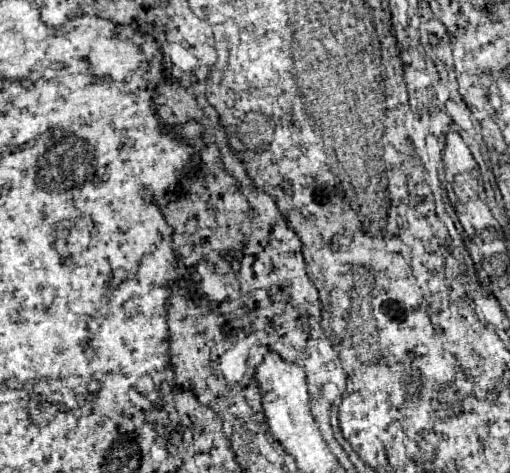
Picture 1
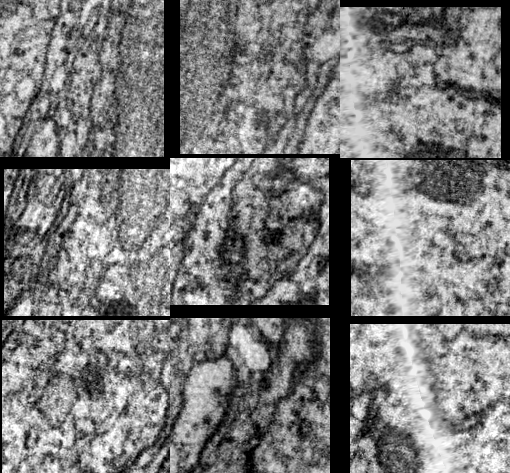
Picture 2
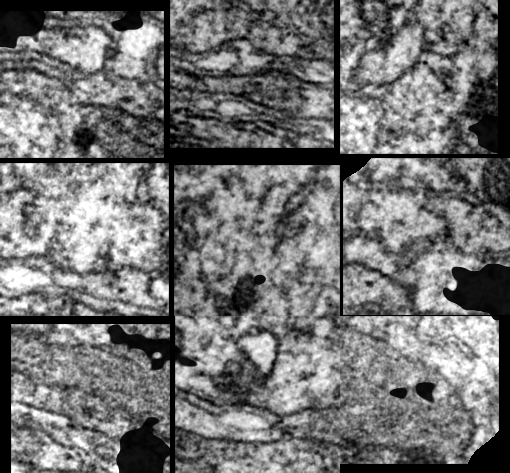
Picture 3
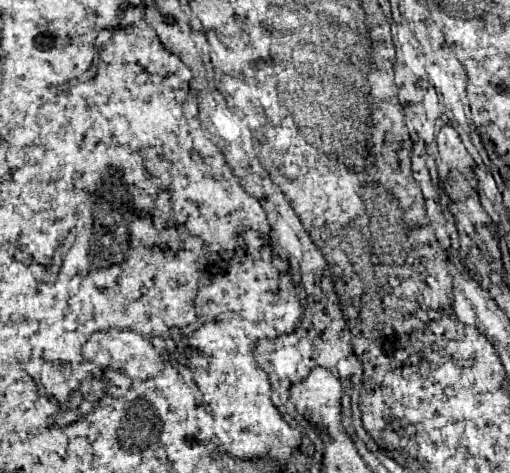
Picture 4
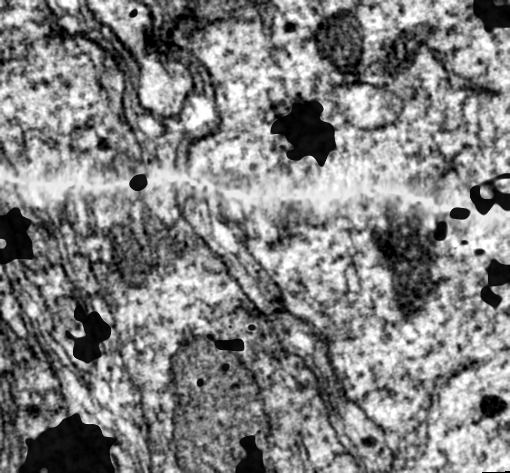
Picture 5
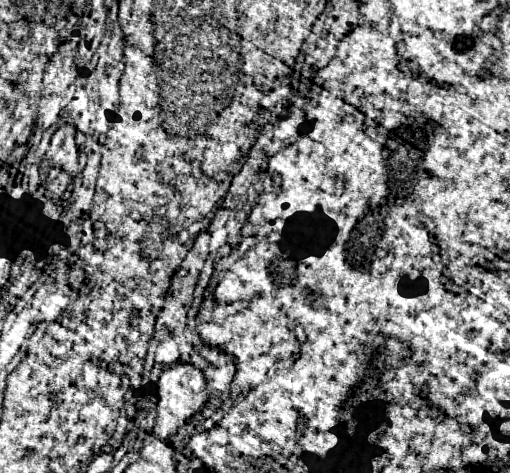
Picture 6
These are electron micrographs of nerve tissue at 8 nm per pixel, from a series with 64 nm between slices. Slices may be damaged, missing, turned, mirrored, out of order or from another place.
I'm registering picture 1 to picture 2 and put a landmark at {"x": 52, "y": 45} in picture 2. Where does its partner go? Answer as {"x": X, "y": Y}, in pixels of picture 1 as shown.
{"x": 449, "y": 55}

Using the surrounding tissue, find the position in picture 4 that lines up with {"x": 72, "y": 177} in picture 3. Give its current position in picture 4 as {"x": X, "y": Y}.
{"x": 113, "y": 140}

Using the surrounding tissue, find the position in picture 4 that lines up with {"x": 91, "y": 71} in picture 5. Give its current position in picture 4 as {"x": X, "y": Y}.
{"x": 393, "y": 418}

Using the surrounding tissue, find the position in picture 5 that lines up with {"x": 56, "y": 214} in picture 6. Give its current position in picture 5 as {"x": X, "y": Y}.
{"x": 67, "y": 282}

